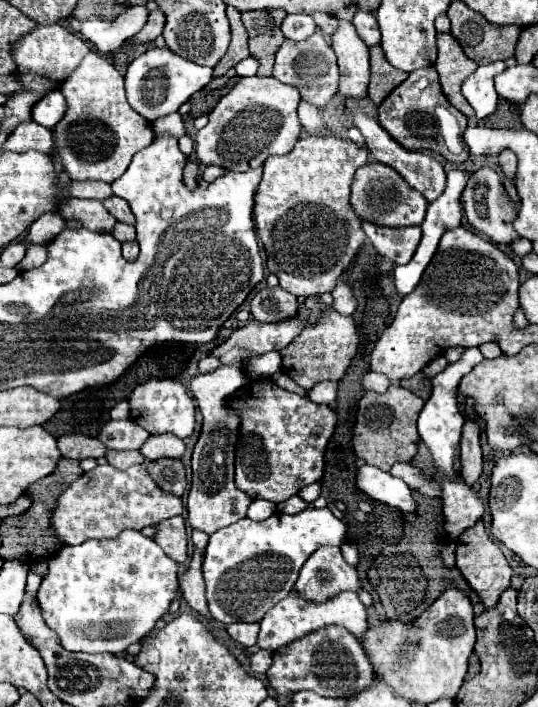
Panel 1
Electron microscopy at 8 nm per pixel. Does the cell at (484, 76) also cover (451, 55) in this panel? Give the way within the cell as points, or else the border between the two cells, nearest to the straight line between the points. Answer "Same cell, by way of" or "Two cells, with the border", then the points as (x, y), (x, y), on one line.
Two cells, with the border (474, 121), (475, 112), (463, 96), (461, 87), (478, 69), (479, 65)

